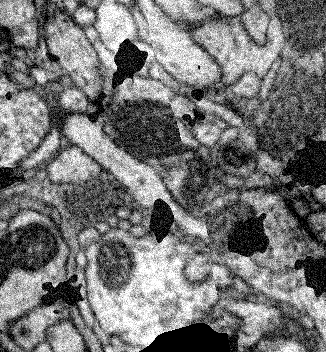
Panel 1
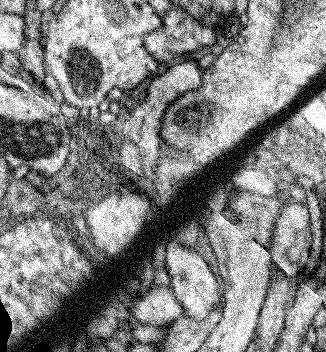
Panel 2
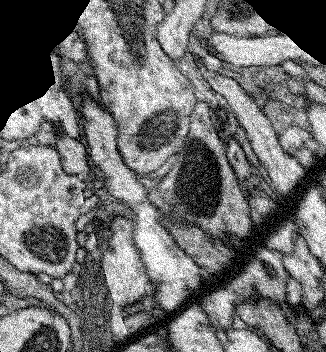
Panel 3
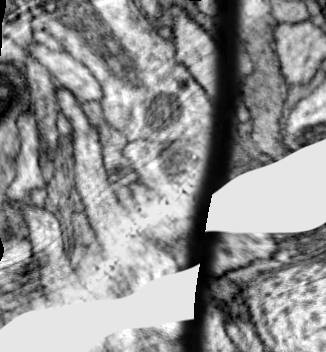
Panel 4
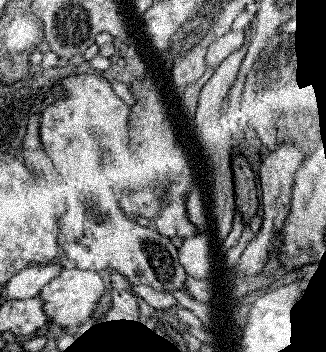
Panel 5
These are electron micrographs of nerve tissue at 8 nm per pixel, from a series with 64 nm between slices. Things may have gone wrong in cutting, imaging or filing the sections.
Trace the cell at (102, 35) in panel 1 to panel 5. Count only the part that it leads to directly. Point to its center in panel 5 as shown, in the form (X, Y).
(197, 255)

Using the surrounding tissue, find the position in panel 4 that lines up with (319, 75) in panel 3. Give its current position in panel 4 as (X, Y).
(28, 241)

